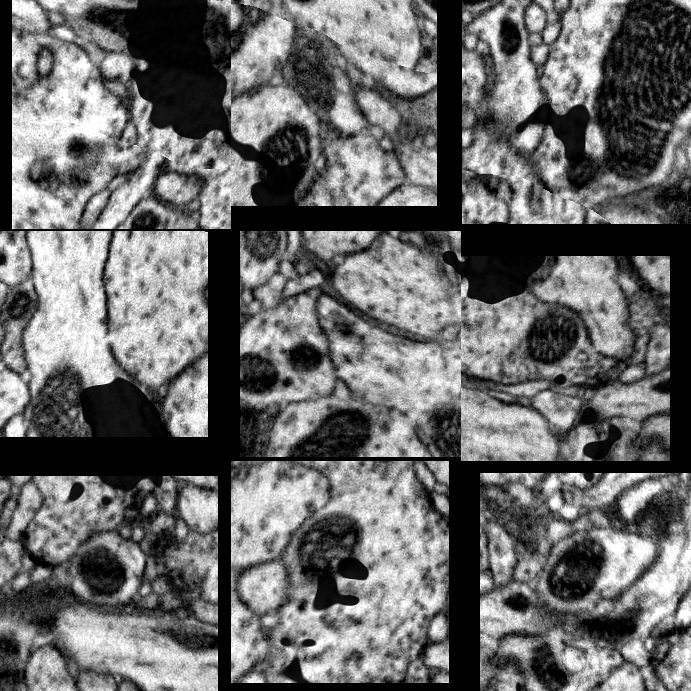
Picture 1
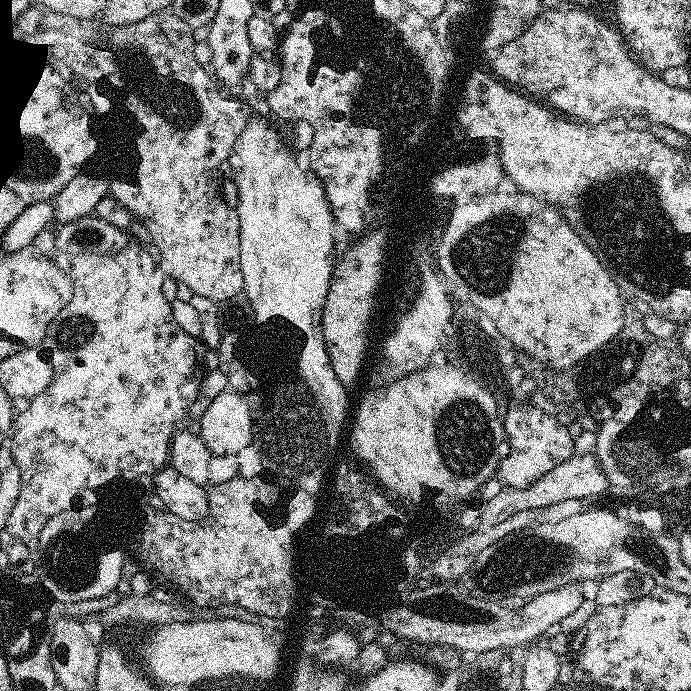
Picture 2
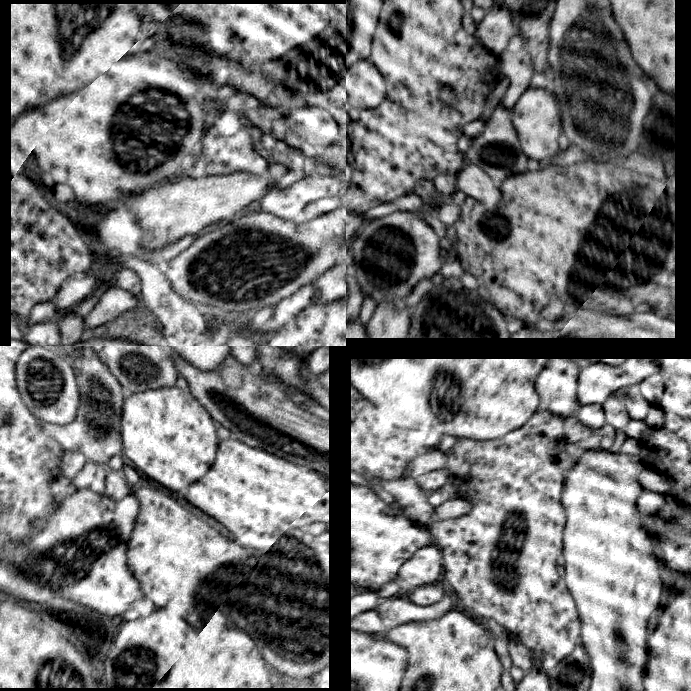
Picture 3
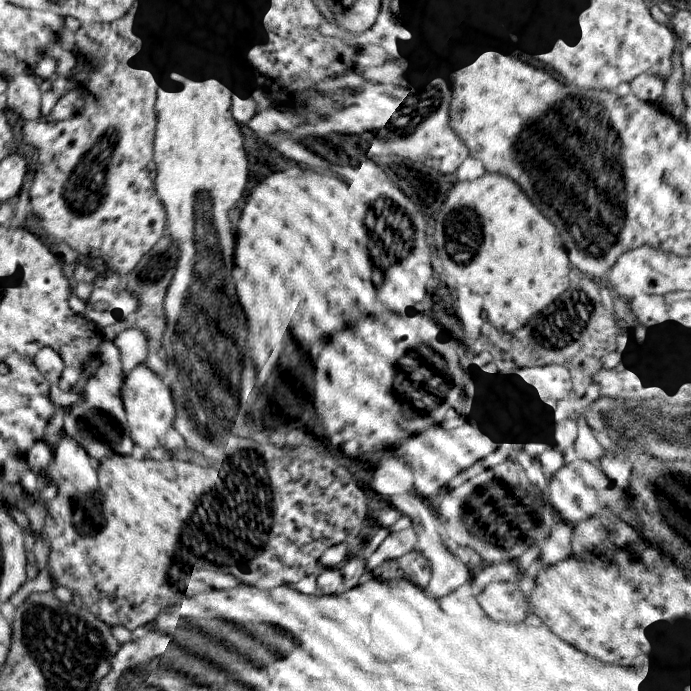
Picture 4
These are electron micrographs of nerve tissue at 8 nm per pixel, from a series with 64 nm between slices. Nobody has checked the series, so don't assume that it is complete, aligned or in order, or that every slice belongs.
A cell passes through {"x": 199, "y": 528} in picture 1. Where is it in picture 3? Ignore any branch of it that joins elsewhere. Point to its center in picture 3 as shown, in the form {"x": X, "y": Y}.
{"x": 474, "y": 182}

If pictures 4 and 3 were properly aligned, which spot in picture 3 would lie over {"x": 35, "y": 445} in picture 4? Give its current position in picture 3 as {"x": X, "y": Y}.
{"x": 438, "y": 168}

